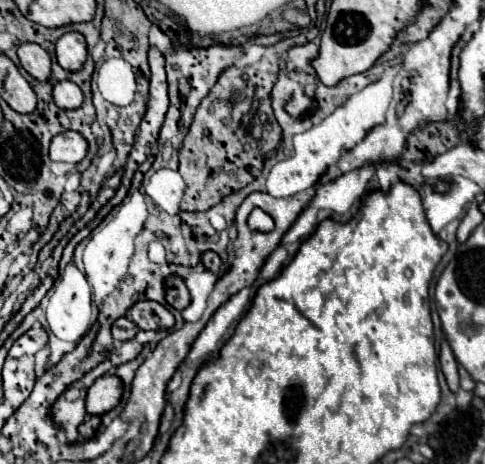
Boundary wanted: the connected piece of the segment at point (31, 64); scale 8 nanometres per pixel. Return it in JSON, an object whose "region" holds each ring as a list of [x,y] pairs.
{"region":[[[22,44],[18,48],[18,58],[20,58],[22,68],[32,78],[36,78],[38,82],[48,82],[50,80],[50,74],[52,74],[50,54],[44,48],[40,48],[36,44]]]}

